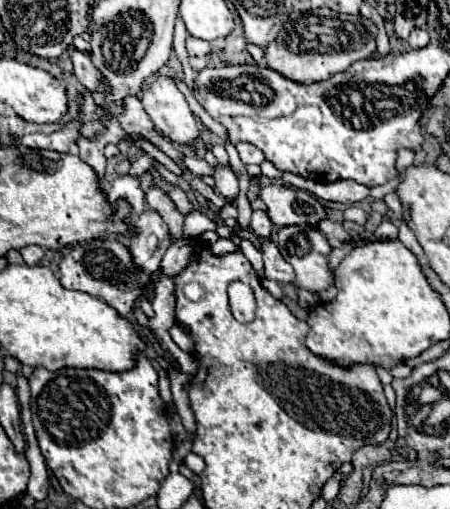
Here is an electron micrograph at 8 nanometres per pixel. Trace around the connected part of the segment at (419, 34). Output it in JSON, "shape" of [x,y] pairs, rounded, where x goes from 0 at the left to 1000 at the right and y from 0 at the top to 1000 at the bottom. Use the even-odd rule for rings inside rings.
{"shape":[[[918,57],[904,81],[909,81],[909,88],[913,88],[918,96],[931,96],[931,92],[944,92],[944,88],[953,84],[953,69],[949,69],[944,57]]]}

